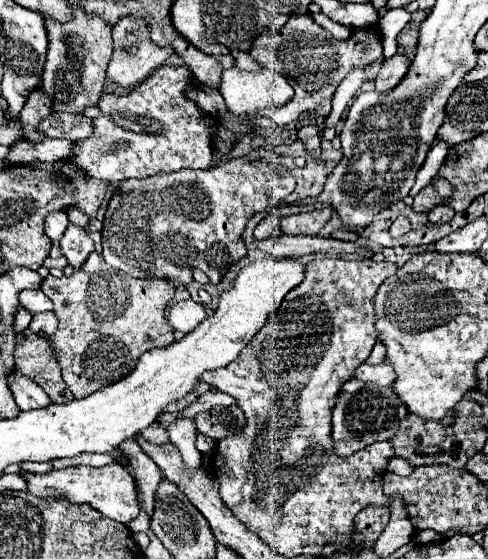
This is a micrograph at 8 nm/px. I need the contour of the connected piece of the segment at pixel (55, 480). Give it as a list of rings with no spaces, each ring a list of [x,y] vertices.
[[[110,463],[106,467],[100,469],[92,469],[92,467],[68,467],[68,469],[58,469],[58,471],[50,471],[48,475],[28,475],[24,473],[24,477],[28,479],[28,491],[32,495],[38,495],[42,499],[50,499],[50,497],[66,497],[72,503],[88,503],[94,509],[98,509],[102,515],[116,519],[120,523],[130,523],[136,515],[138,515],[138,501],[136,501],[136,487],[134,487],[134,477],[118,463]]]

